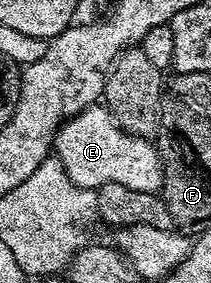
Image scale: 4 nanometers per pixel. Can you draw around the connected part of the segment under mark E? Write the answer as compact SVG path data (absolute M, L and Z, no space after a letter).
M101 104L88 106L62 125L55 139L55 157L69 179L85 190L96 190L103 184L123 184L125 188L135 188L135 192L151 194L161 188L161 158L157 155L156 145L148 138L140 138L122 130L113 119L113 113Z

